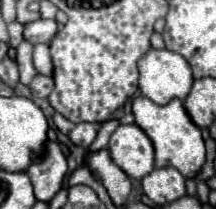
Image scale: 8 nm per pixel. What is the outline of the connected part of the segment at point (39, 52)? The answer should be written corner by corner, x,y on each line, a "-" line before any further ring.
37,44
35,46
35,50
33,50
33,64
35,64
39,74
43,74
43,76
51,76
53,74
53,66
51,66
47,44

